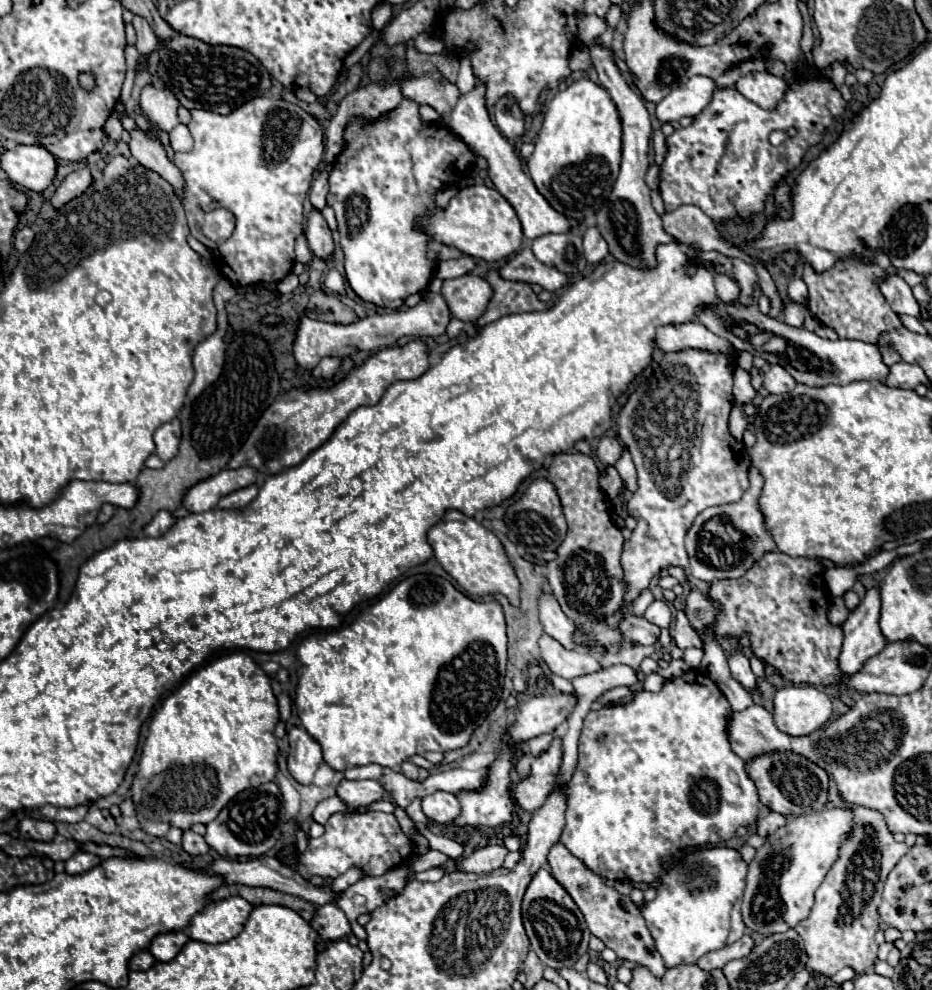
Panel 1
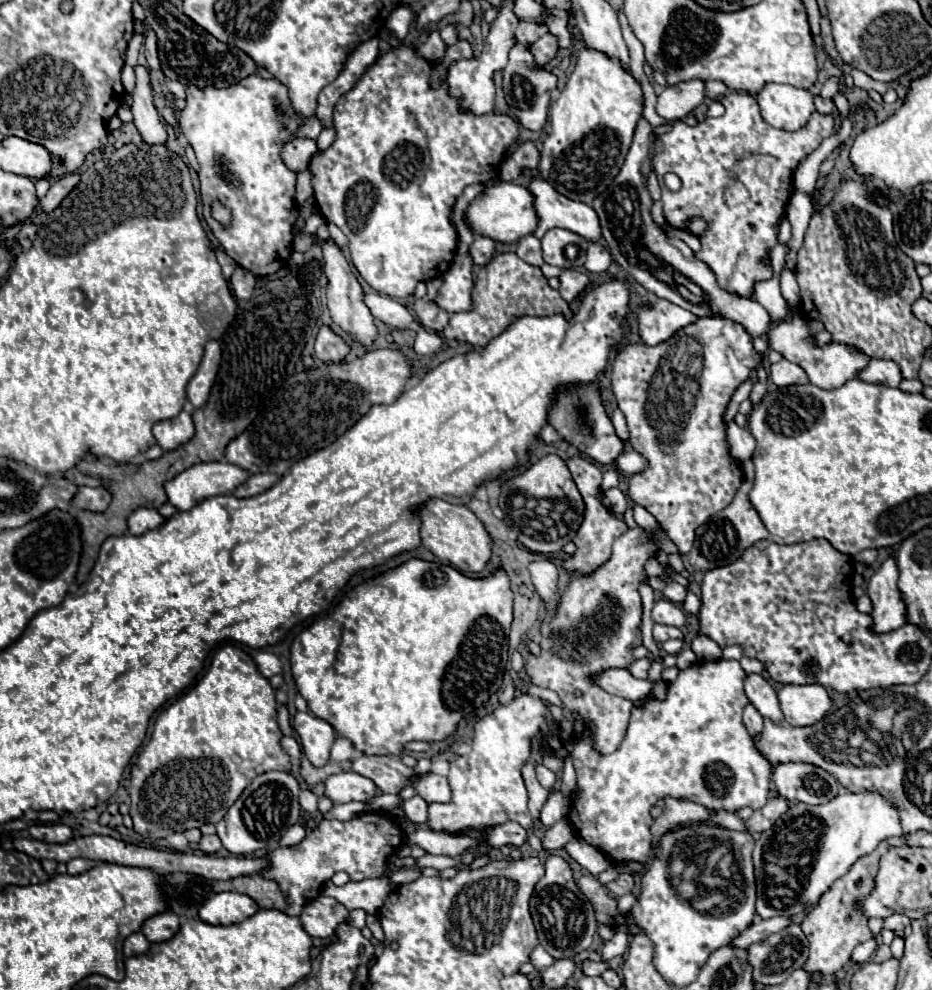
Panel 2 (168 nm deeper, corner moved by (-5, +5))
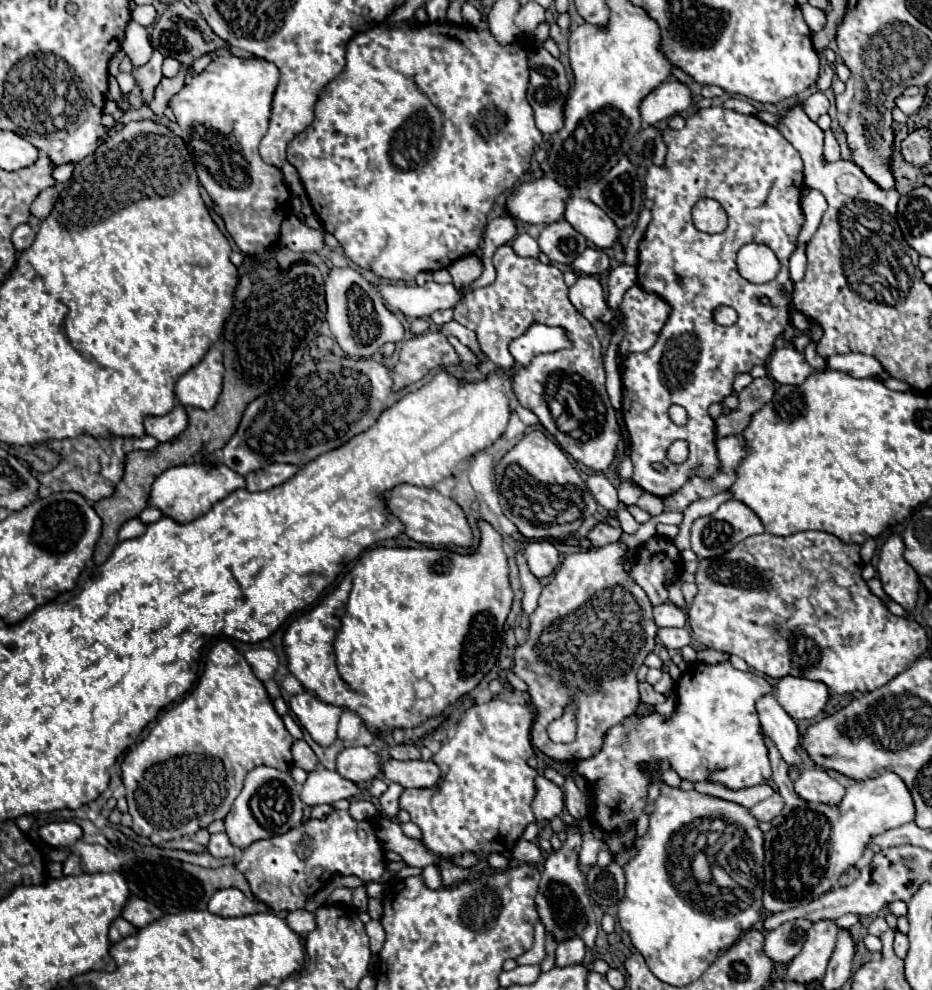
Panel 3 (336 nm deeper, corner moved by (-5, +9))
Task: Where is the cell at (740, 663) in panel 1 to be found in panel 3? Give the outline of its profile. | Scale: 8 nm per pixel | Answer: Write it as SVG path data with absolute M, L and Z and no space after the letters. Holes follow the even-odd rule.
M764 696L758 700L758 716L764 734L774 742L782 758L790 768L800 768L800 734L794 720L784 712L784 708L774 700L774 696Z

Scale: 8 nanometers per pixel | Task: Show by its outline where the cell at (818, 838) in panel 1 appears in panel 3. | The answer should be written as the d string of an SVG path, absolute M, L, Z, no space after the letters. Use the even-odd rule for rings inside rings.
M766 740L772 780L778 786L786 806L772 820L772 828L766 832L766 862L764 862L764 908L768 912L782 912L794 906L808 904L818 896L830 892L842 872L852 868L870 842L870 836L898 828L912 822L916 816L914 800L904 780L894 772L884 772L878 778L854 782L838 808L826 804L812 804L800 798L788 776L788 764L774 748L772 740Z

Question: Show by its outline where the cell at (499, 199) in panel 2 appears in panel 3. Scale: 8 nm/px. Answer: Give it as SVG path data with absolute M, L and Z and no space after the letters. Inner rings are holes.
M552 178L520 184L506 200L506 212L526 224L550 224L564 218L570 190Z

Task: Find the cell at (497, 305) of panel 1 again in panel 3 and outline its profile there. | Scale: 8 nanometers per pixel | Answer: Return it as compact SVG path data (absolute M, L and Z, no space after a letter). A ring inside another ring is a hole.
M508 244L496 248L492 264L498 274L496 282L466 292L466 300L454 308L454 320L478 334L482 352L502 370L514 366L508 350L510 342L522 336L534 322L558 326L566 332L572 346L534 356L528 366L514 372L512 390L520 404L538 416L540 424L570 458L596 472L604 472L616 456L620 426L606 394L604 358L596 330L568 300L564 274L554 264L542 264L538 258L522 258Z

